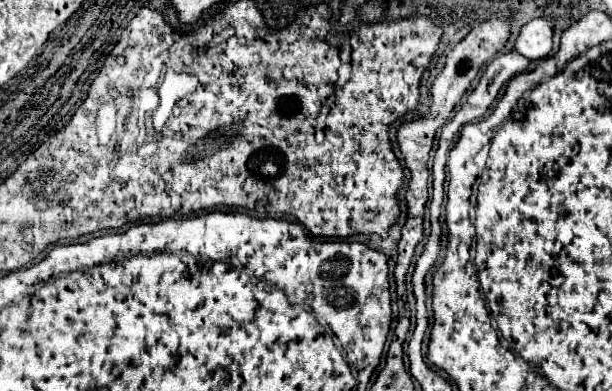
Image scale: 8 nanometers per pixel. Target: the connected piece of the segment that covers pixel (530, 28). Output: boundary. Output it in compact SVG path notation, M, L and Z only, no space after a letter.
M533 19L521 27L519 37L515 41L515 51L529 61L543 59L551 53L551 37L553 23L547 19Z

